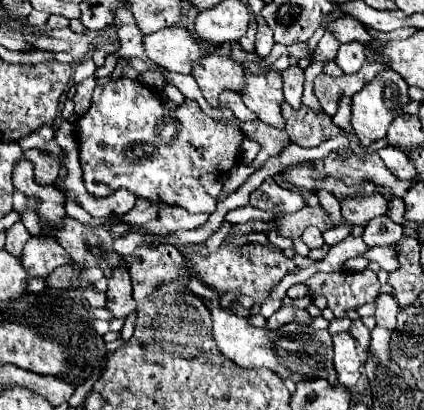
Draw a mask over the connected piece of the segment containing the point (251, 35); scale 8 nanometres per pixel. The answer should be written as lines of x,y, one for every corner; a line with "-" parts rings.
251,21
247,33
239,39
239,45
241,45
245,51
253,51
253,49
255,49
255,31
257,31
257,23

